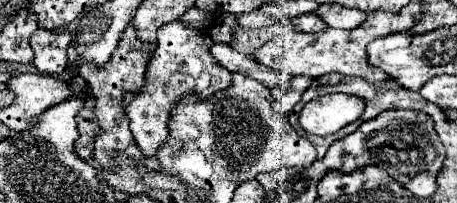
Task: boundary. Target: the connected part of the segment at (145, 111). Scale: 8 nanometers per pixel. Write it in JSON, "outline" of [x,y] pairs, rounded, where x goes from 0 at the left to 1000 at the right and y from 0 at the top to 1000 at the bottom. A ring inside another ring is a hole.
{"outline":[[[379,103],[365,123],[352,123],[344,153],[344,241],[330,271],[330,300],[322,320],[322,379],[317,379],[317,429],[300,468],[295,498],[278,527],[278,576],[287,586],[287,655],[295,675],[300,724],[317,773],[335,773],[352,714],[370,675],[370,586],[379,527],[405,488],[409,468],[435,478],[435,498],[457,488],[475,448],[488,448],[505,419],[505,360],[488,330],[479,330],[462,271],[453,261],[453,232],[462,222],[462,182],[449,153],[422,153],[400,133],[396,103]],[[440,310],[444,340],[435,369],[418,369],[414,340],[422,320]]]}

